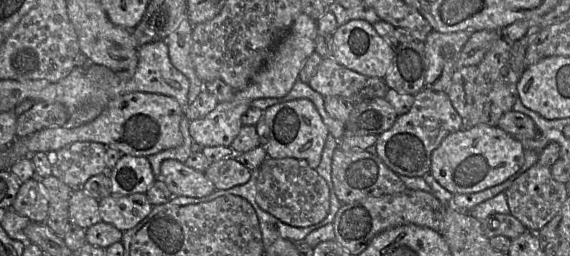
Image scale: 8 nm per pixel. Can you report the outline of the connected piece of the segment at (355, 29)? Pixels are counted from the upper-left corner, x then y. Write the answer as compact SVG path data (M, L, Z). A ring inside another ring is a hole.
M350 20L338 26L333 33L333 58L342 66L360 74L384 79L394 55L395 47L383 39L373 25L365 20Z

